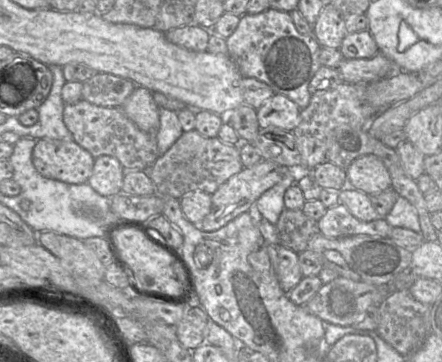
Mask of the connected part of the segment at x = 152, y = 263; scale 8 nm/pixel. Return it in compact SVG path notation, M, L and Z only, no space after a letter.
M115 228L111 232L111 239L123 262L133 272L140 290L156 294L180 293L181 284L175 276L172 257L164 249L155 245L143 232L134 228Z

